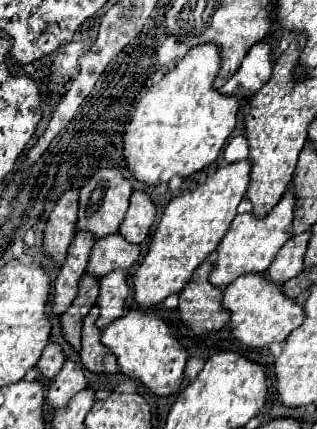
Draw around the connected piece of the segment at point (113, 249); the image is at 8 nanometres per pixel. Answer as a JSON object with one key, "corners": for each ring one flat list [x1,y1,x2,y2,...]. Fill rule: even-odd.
{"corners":[[111,234,95,240,85,274,103,278,113,270,125,270,139,258,139,246,129,244,121,234]]}

